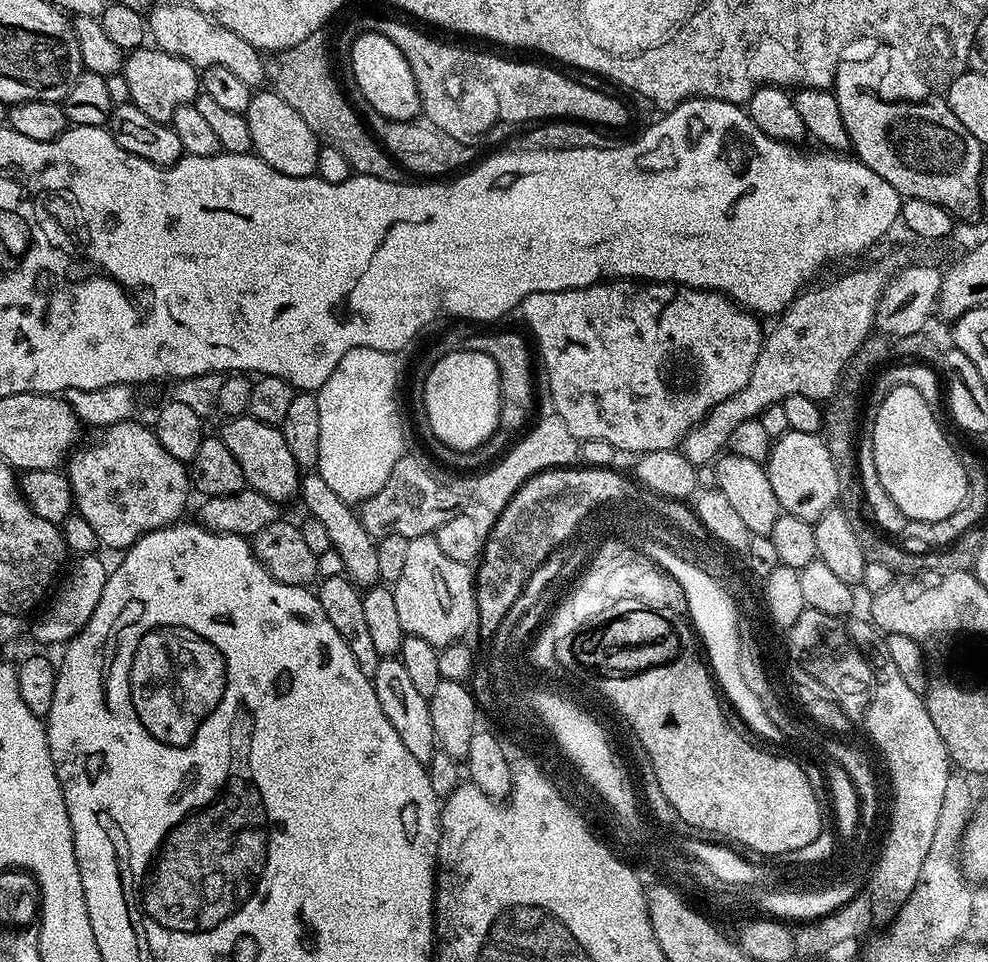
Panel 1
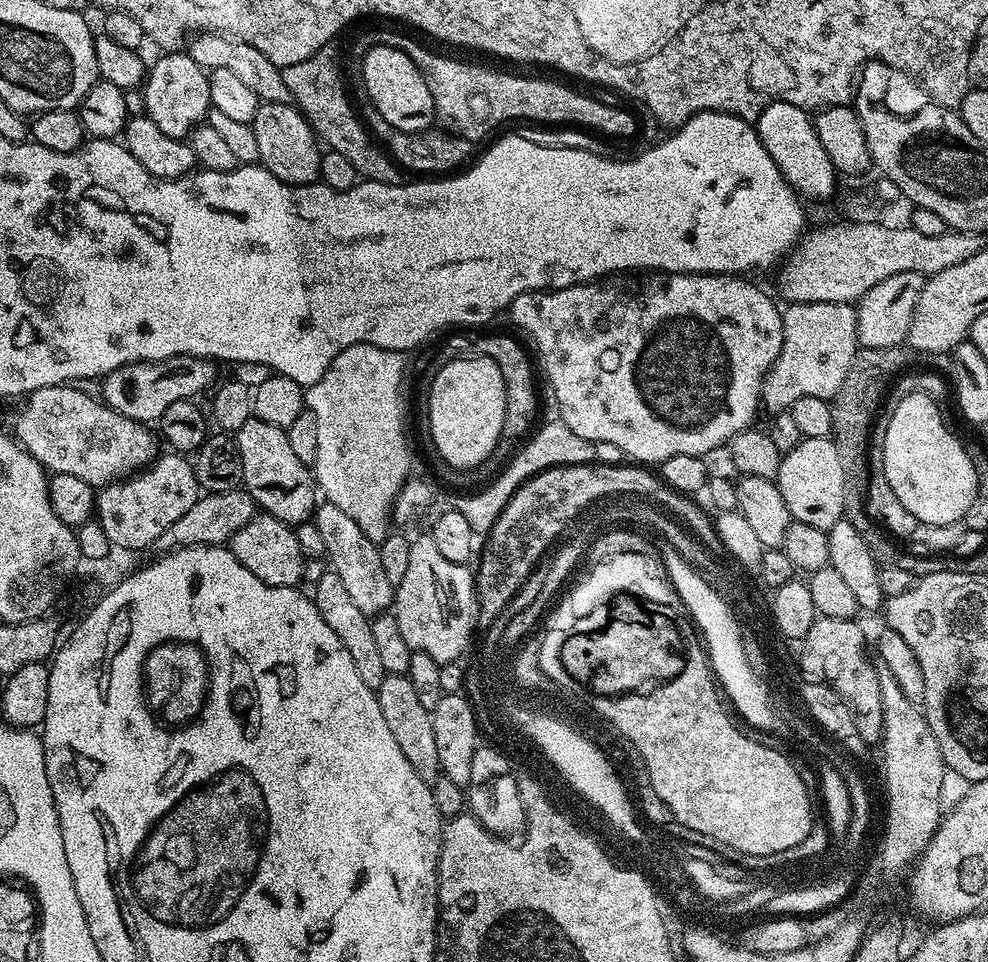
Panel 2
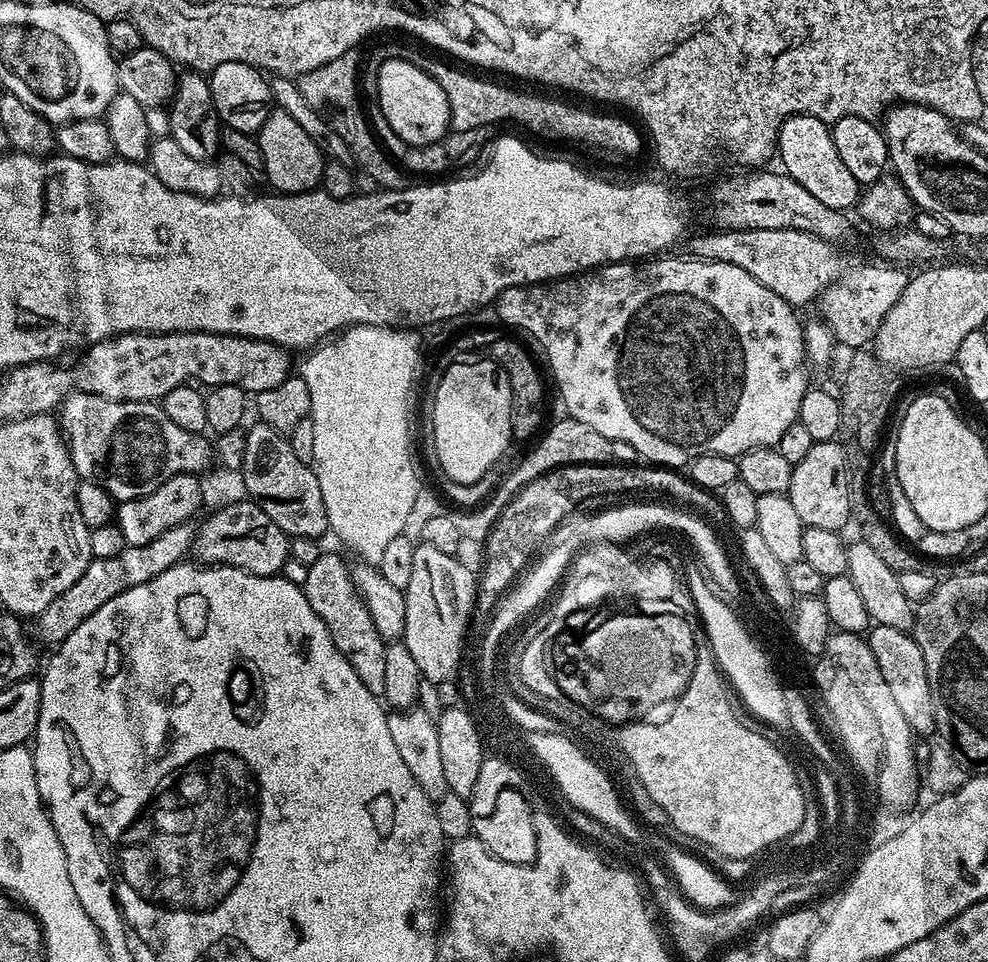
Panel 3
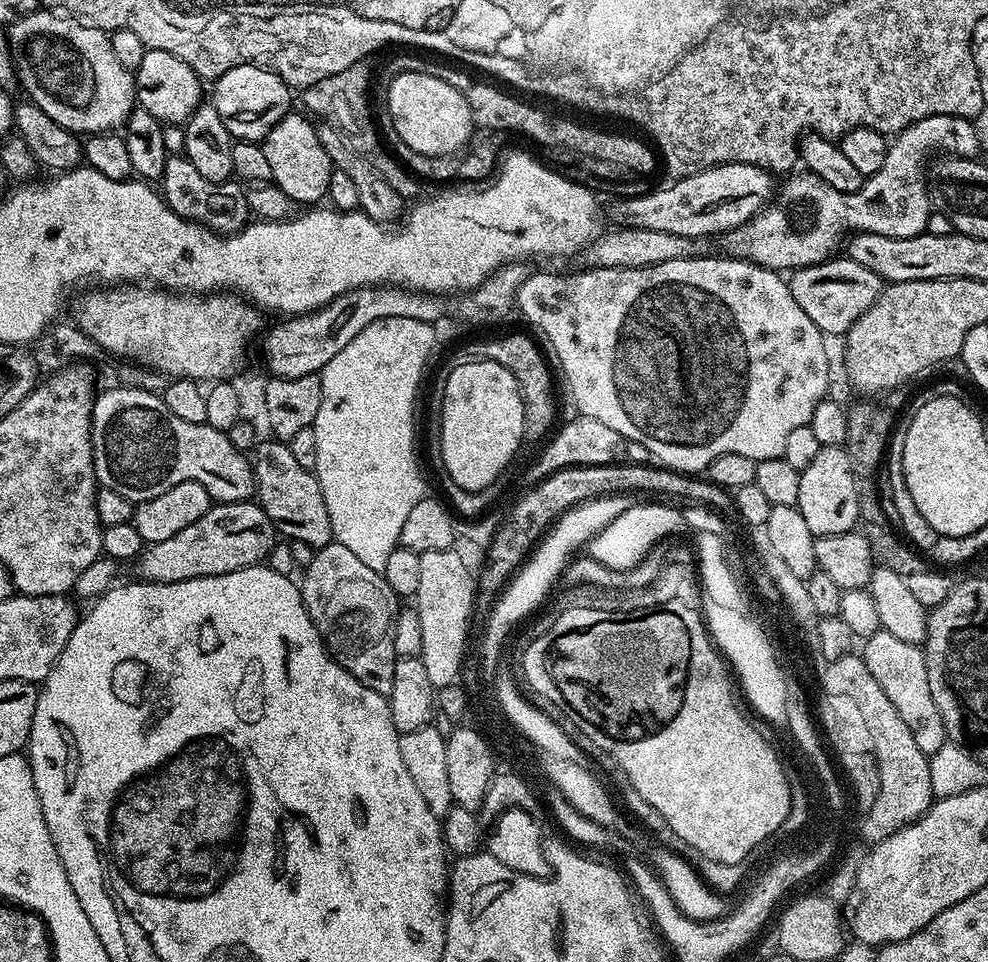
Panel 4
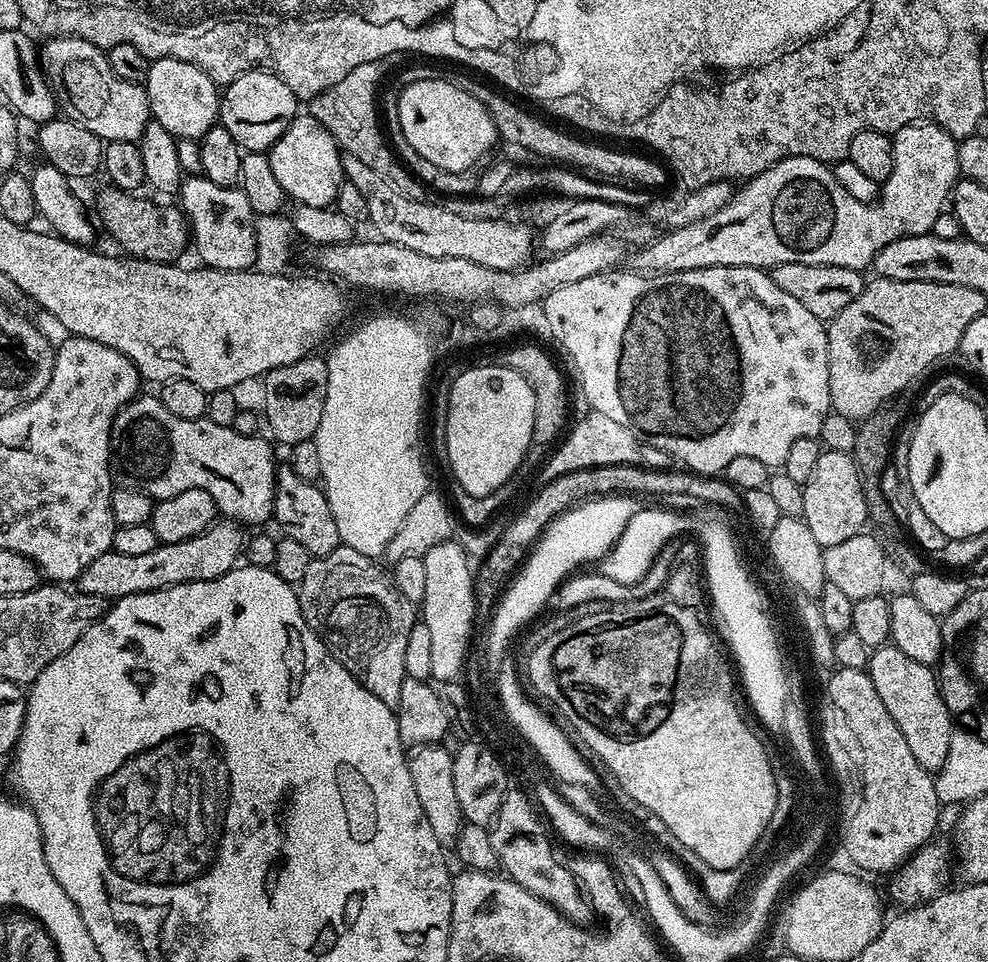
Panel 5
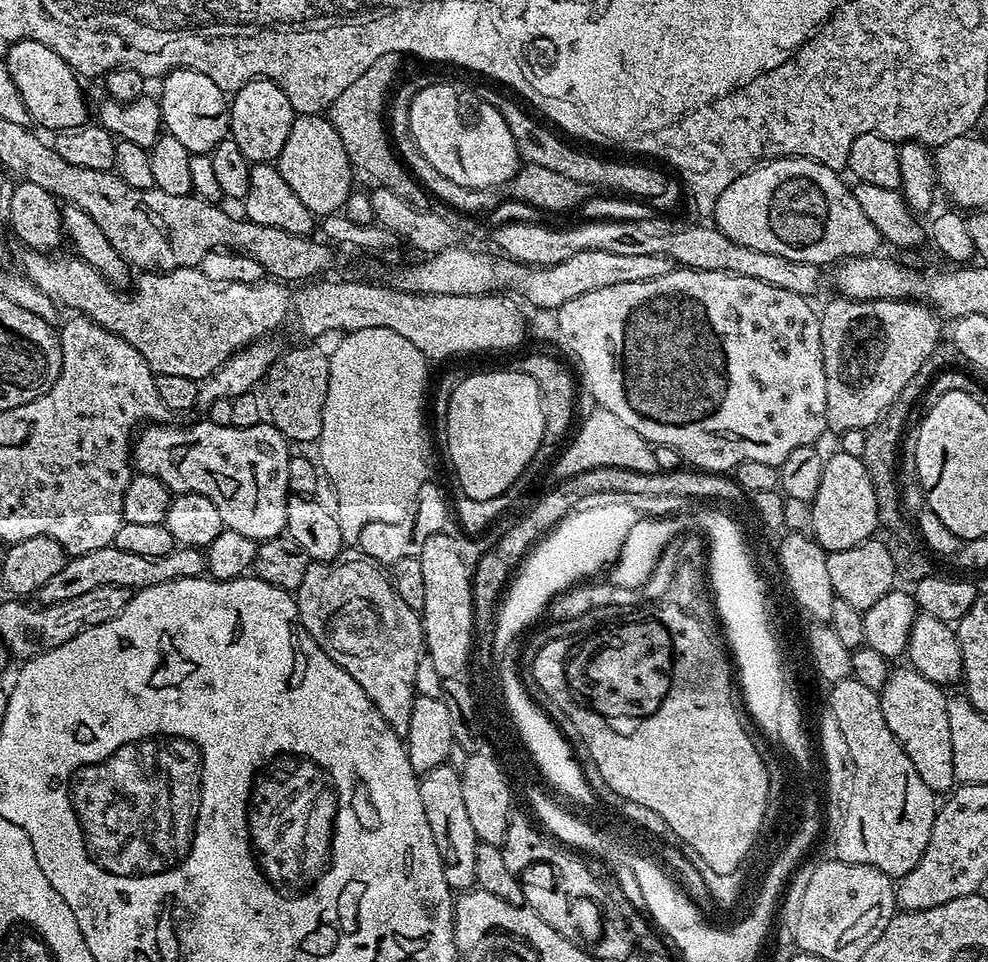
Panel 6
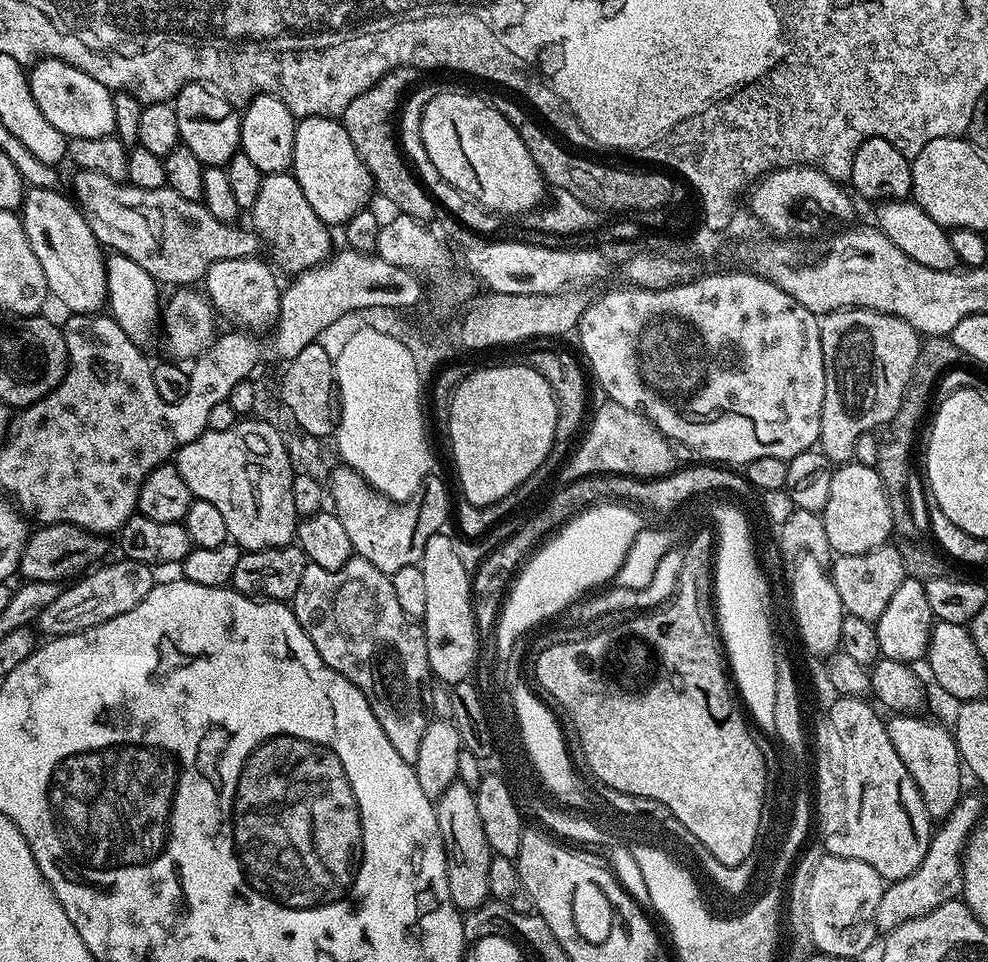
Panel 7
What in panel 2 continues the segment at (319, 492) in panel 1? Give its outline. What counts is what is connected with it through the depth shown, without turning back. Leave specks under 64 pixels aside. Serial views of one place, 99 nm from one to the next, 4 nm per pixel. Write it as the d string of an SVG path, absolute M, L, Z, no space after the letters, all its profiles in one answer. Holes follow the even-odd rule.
M328 501L317 505L314 522L325 539L325 555L331 569L339 574L358 610L370 618L387 611L395 601L395 585L387 580L384 573L379 545L362 532L362 528L354 518L347 517L338 506Z

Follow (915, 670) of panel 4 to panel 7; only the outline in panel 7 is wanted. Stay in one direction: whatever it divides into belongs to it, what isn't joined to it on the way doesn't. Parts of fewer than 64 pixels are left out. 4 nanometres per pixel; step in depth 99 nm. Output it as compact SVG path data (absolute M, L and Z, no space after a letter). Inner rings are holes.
M892 714L886 723L894 751L902 758L906 770L910 770L910 778L914 778L914 786L918 786L918 794L922 794L929 816L933 821L943 822L960 800L960 787L964 784L965 773L955 735L949 729L947 732L938 721L927 720L924 714Z

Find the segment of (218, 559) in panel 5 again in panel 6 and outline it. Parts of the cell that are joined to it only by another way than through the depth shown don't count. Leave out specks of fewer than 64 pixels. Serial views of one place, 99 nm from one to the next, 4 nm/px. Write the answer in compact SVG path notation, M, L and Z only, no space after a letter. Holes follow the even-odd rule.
M109 546L102 550L90 550L90 554L71 557L68 563L62 566L62 570L58 570L58 574L49 578L46 586L34 593L34 600L40 606L65 604L70 602L70 598L82 598L82 594L90 594L90 590L98 590L102 586L122 586L129 590L139 590L171 580L204 576L205 572L206 556L198 548L177 546L162 558L142 558L142 554L129 554L127 550Z

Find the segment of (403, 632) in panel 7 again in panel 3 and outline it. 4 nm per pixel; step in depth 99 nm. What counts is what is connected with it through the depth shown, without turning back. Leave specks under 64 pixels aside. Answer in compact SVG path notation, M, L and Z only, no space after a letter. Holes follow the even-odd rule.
M325 551L318 558L318 562L308 565L306 582L303 584L306 602L322 618L326 630L334 638L334 646L338 646L340 653L354 666L354 674L362 678L362 686L370 690L377 698L383 697L386 690L386 681L382 678L382 669L386 666L386 650L388 644L380 636L370 610L356 588L351 578L349 565L344 565L344 560L334 553Z

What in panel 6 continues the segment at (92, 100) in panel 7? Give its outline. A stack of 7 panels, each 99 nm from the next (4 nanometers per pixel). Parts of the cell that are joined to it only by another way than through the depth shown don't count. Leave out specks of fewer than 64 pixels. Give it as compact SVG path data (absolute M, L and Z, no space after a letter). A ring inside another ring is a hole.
M14 40L7 48L10 78L14 78L14 86L18 86L18 94L22 94L22 102L26 102L26 110L37 125L40 123L44 128L59 130L89 123L88 104L80 89L81 77L61 56L54 54L50 46L42 46L42 42L33 40Z

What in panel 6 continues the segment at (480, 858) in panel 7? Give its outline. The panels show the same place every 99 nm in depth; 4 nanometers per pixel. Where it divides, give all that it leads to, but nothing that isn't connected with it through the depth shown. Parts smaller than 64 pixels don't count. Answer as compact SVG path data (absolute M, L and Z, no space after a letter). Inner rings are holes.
M448 763L440 764L434 770L423 773L419 781L422 810L426 810L426 822L430 822L430 834L434 834L434 846L438 846L438 854L442 858L442 870L448 887L456 894L469 891L476 882L474 850L478 841L462 799L460 773Z

